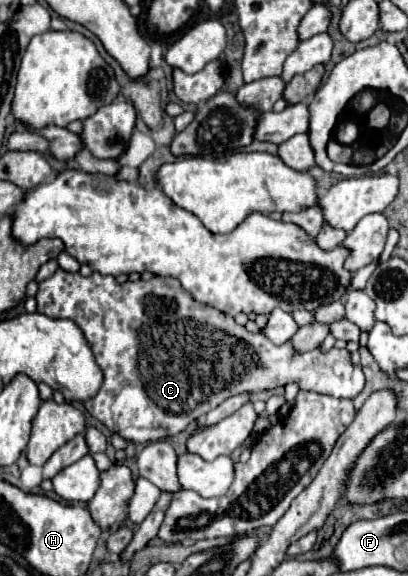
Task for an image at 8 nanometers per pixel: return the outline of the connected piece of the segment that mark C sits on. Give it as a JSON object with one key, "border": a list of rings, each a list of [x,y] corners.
{"border":[[[56,270],[54,276],[40,284],[36,294],[38,314],[50,318],[68,318],[78,324],[90,342],[96,362],[102,368],[106,380],[100,392],[84,402],[84,408],[102,422],[112,434],[122,436],[126,442],[148,444],[168,436],[176,436],[200,416],[214,410],[220,402],[236,394],[256,394],[296,382],[300,390],[328,394],[334,398],[354,398],[364,388],[364,374],[360,366],[350,362],[348,350],[332,348],[322,352],[320,348],[298,352],[288,340],[282,346],[272,344],[262,332],[252,334],[244,326],[236,324],[232,316],[196,302],[182,284],[168,276],[154,276],[152,280],[118,284],[114,276],[102,276],[92,272],[88,278],[64,270]]]}

